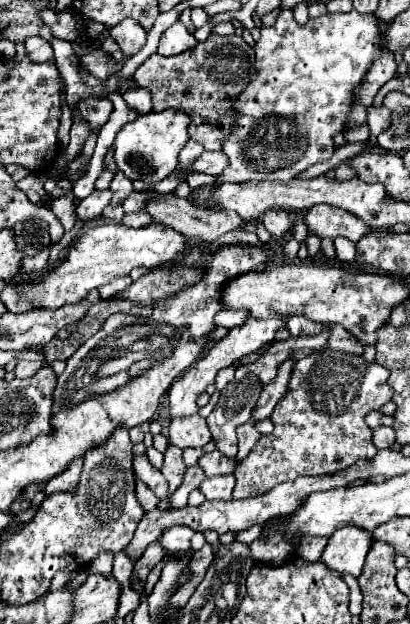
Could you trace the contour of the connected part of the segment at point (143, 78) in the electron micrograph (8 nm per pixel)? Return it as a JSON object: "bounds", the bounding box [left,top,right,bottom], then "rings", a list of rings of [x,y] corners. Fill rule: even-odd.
{"bounds":[135,34,255,150],"rings":[[[211,34],[205,42],[199,42],[195,50],[187,50],[179,56],[149,56],[135,72],[135,80],[141,88],[151,90],[153,110],[177,108],[191,116],[189,136],[203,144],[205,150],[221,150],[223,140],[233,128],[233,102],[255,76],[253,48],[239,36]]]}

